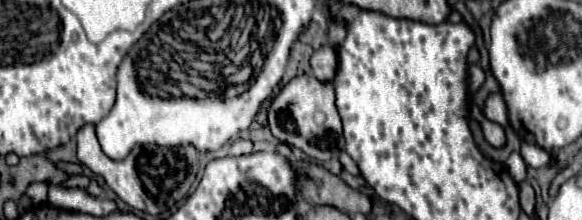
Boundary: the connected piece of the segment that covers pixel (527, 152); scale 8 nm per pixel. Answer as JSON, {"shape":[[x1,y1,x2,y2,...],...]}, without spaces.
{"shape":[[521,144,521,158,531,166,531,168,541,168,549,162,549,152,543,150,537,144]]}

